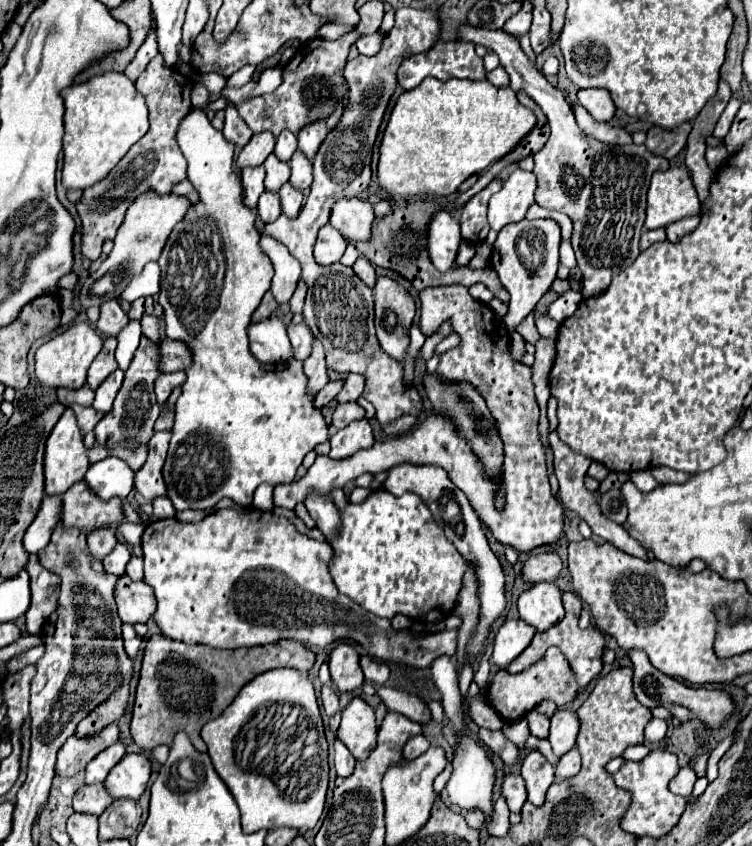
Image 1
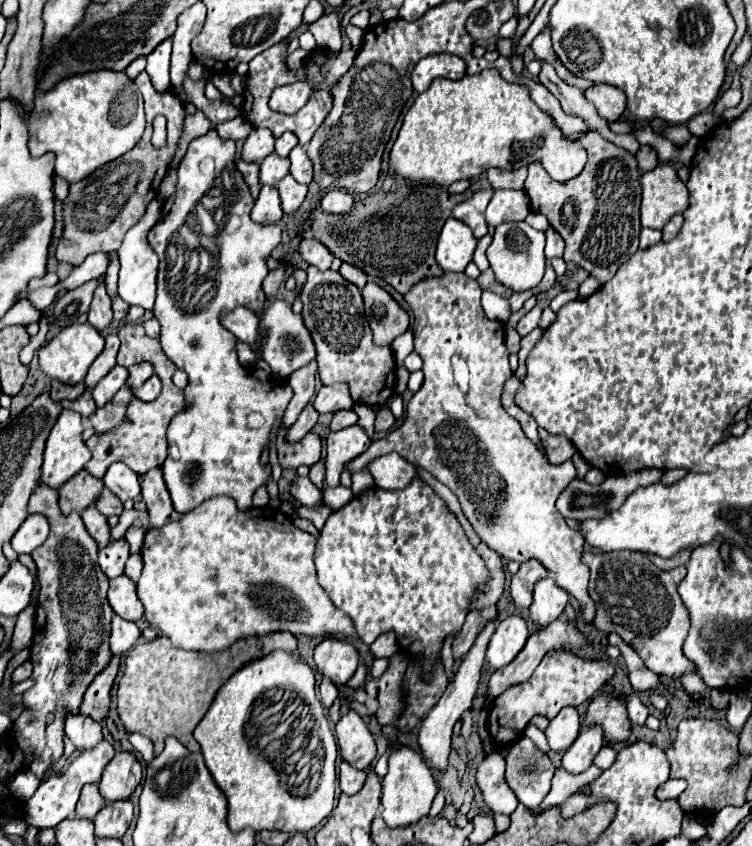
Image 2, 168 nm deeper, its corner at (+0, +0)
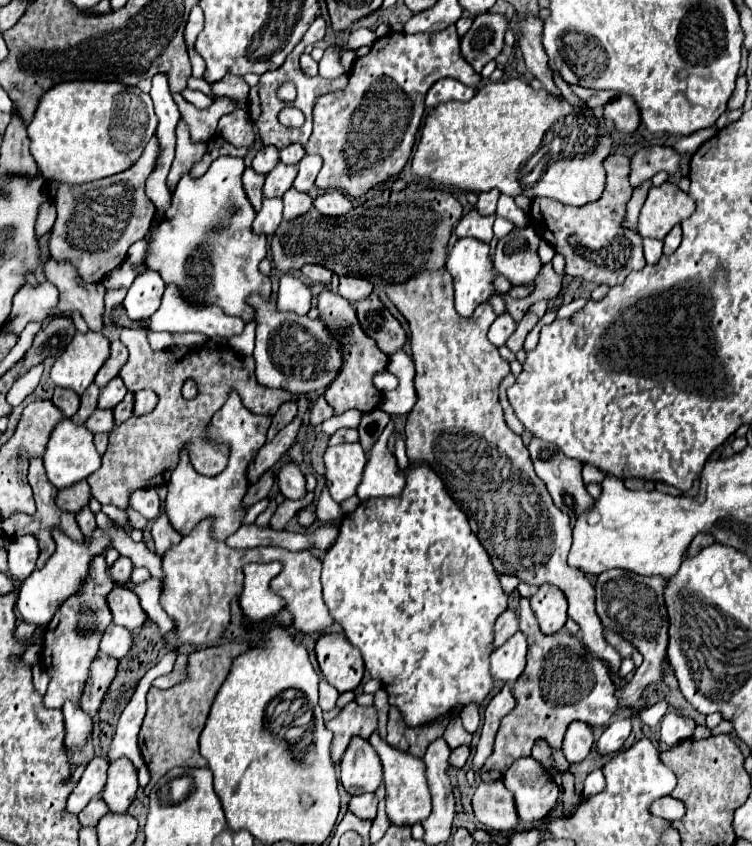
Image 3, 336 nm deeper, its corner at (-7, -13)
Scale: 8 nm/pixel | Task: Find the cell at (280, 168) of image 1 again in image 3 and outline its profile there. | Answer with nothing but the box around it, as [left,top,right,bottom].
[263,164,297,198]

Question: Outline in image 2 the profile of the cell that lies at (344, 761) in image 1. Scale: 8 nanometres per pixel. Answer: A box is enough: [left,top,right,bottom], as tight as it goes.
[338,761,366,795]

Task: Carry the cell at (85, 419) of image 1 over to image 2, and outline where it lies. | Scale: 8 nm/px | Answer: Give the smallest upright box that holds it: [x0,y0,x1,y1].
[62,389,96,419]

